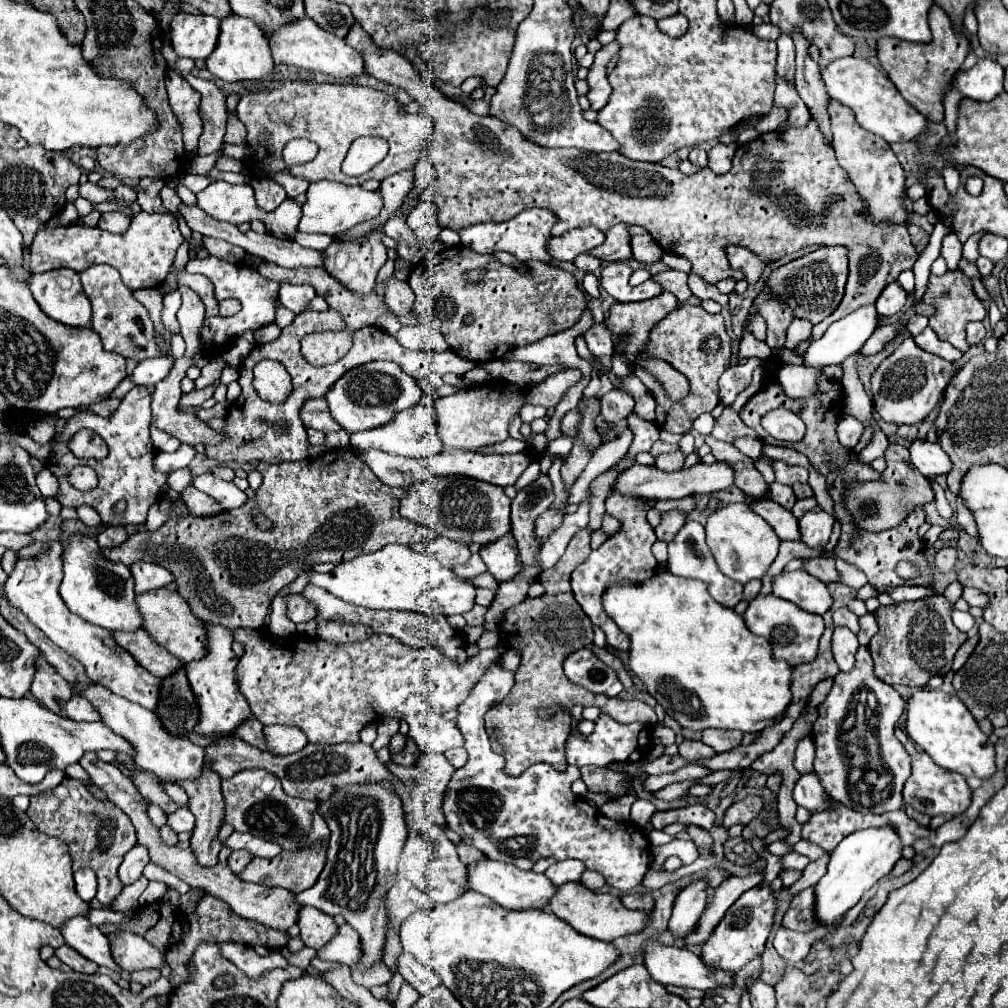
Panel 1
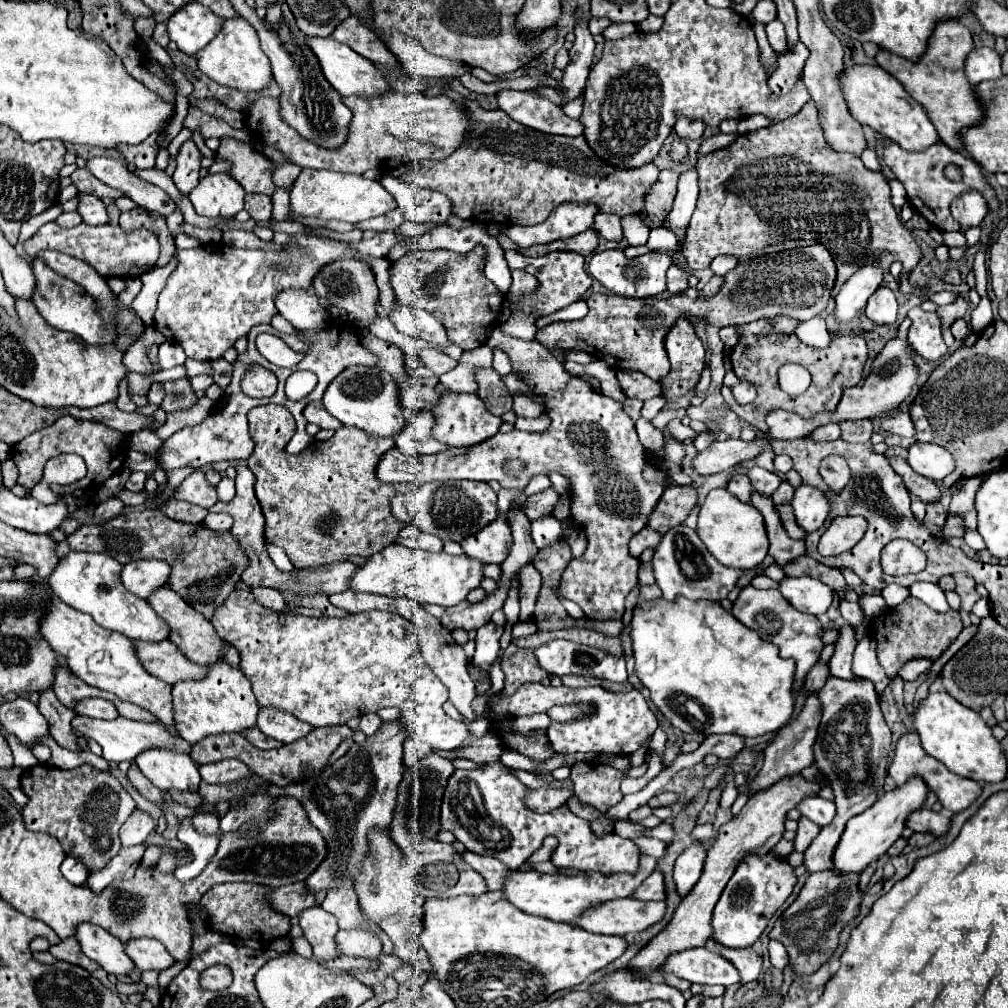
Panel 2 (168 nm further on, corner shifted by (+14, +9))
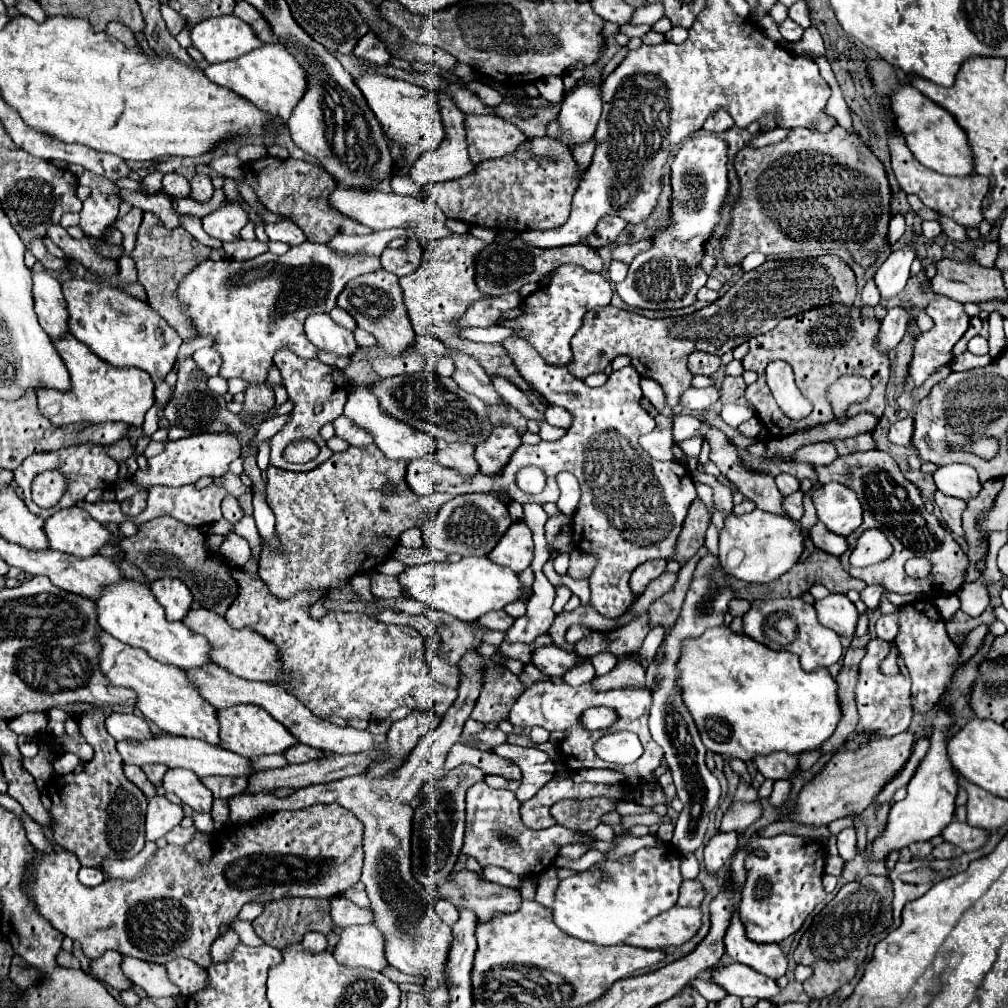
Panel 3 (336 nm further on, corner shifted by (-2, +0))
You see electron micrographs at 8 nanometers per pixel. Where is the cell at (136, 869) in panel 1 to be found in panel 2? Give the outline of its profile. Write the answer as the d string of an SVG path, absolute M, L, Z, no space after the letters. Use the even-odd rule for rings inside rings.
M136 809L120 829L120 845L134 847L134 845L144 843L146 837L150 835L150 831L154 831L154 827L156 827L154 819L148 813Z

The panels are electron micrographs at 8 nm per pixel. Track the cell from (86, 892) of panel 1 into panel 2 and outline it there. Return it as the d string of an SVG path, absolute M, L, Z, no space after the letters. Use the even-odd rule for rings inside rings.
M66 857L62 861L62 867L60 867L64 879L68 879L72 885L84 885L86 879L88 879L88 869L84 863L80 863L78 859L74 857Z

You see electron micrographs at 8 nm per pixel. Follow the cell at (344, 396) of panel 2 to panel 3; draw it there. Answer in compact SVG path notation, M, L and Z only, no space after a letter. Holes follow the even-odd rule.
M368 386L352 388L342 414L346 418L350 418L354 424L358 424L360 428L368 430L374 436L374 444L392 460L412 462L416 458L426 458L436 452L436 442L428 434L416 432L414 428L408 428L406 424L396 424L396 420L388 420L388 416L384 416L384 412L380 412L380 404L376 404L376 398L372 396L372 392L368 392Z

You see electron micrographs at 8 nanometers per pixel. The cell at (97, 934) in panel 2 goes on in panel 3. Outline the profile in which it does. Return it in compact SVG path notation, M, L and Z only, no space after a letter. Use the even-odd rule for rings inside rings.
M124 956L122 970L136 986L142 986L150 998L174 998L180 994L180 988L168 980L168 972L164 966Z

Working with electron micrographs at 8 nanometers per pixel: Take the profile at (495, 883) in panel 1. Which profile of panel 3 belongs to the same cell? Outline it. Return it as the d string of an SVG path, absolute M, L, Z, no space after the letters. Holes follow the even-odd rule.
M670 842L640 848L628 864L604 858L588 870L560 882L552 908L554 924L584 942L602 946L624 944L642 924L676 906L678 888L684 880L680 862L682 854Z

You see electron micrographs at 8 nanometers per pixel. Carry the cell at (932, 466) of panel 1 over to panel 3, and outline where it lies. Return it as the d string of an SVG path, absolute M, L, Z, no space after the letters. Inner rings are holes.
M946 464L934 472L934 482L946 496L970 500L982 490L978 472L968 464Z

